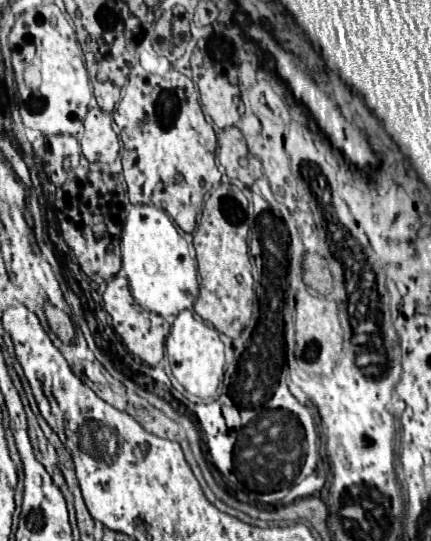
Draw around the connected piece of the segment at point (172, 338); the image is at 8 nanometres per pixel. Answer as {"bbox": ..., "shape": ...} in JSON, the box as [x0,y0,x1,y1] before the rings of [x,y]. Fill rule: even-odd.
{"bbox":[166,311,224,399],"shape":[[[182,311],[172,321],[172,331],[166,339],[166,351],[170,359],[170,367],[174,377],[182,383],[182,387],[202,399],[208,399],[216,393],[220,385],[220,377],[224,377],[224,343],[220,341],[220,333],[198,319],[192,311]]]}

